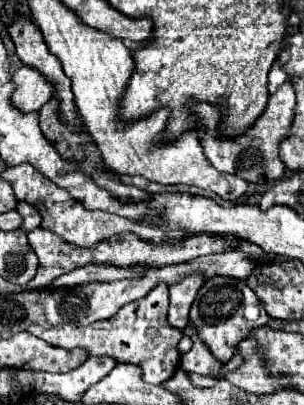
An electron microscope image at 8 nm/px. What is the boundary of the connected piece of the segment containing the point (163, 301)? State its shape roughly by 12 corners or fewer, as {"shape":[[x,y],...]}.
{"shape":[[167,284],[90,326],[30,326],[62,348],[86,348],[162,384],[182,334],[168,324]]}

